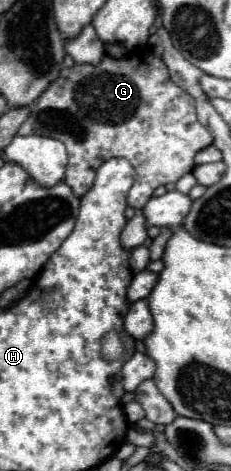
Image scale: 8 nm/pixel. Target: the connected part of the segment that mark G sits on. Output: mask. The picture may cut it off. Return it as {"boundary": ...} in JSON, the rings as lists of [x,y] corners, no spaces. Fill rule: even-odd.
{"boundary":[[[138,49],[119,59],[105,55],[97,65],[83,63],[61,69],[59,77],[31,105],[31,113],[19,127],[19,135],[47,135],[57,137],[61,143],[65,143],[69,153],[65,181],[77,197],[83,197],[91,189],[95,171],[103,161],[113,157],[129,159],[137,171],[137,179],[129,191],[129,205],[137,211],[145,207],[159,185],[177,183],[185,173],[193,171],[195,153],[213,143],[209,131],[197,121],[193,97],[169,79],[167,65],[150,49]]]}

